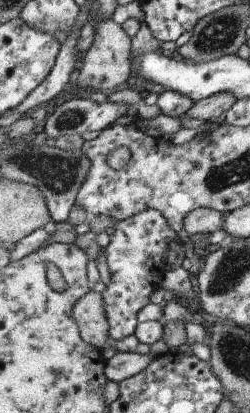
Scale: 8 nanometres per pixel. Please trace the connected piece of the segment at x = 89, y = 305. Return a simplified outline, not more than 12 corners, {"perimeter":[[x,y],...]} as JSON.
{"perimeter":[[89,292],[72,311],[82,339],[106,347],[106,301]]}

